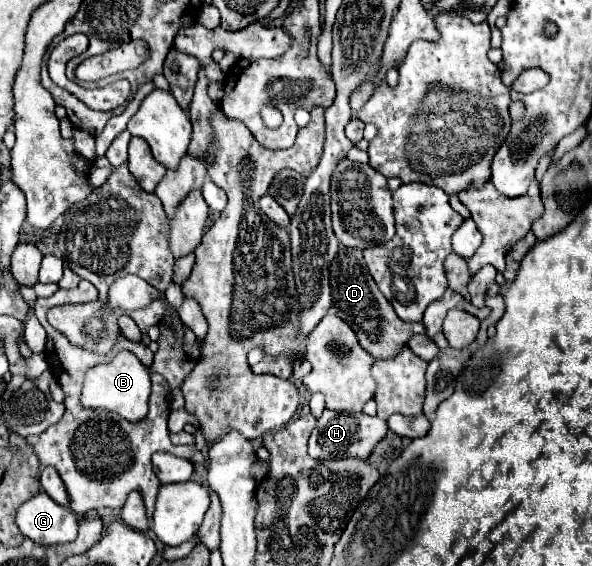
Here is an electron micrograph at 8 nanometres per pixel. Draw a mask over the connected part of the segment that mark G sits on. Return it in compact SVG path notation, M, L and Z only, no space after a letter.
M46 492L36 494L16 510L16 526L26 538L44 546L74 542L78 534L76 514L58 506Z

